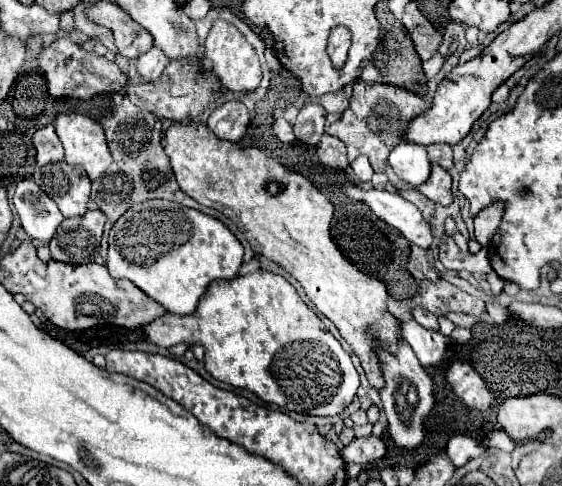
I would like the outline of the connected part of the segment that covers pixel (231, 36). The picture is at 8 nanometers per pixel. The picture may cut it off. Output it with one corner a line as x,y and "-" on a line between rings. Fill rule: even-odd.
216,20
206,42
204,42
204,56
212,62
212,70
214,74
220,78
222,86
226,86
232,92
248,92
254,90
260,80
262,80
262,70
260,70
260,62
256,56
256,50
252,44
246,42
244,34
230,22
226,20

